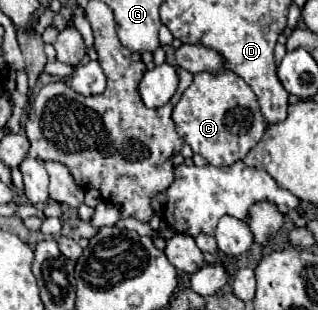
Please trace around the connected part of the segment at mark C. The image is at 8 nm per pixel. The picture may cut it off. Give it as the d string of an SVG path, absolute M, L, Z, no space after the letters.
M220 71L216 75L212 75L212 73L194 75L192 85L184 91L180 101L176 103L176 107L172 111L172 119L176 125L176 133L192 147L194 153L200 153L208 163L222 165L222 167L244 159L246 153L260 141L260 137L266 129L266 121L260 113L254 91L250 89L250 85L242 77L238 77L232 71Z

